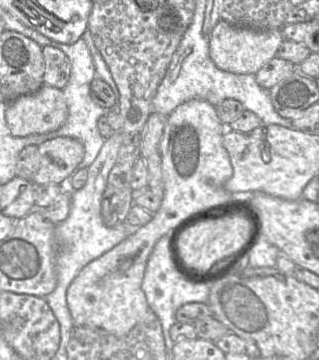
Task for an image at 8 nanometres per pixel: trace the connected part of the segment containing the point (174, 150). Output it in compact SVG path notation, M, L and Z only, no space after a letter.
M194 99L179 105L168 115L168 121L161 139L162 177L164 196L161 205L152 219L139 227L129 237L114 248L88 263L71 282L67 289L67 305L74 326L96 327L115 336L128 334L150 310L146 296L142 291L142 281L146 265L157 241L180 223L205 212L222 209L233 210L233 193L224 188L232 177L233 168L230 157L223 145L226 126L220 121L216 108L205 100Z

